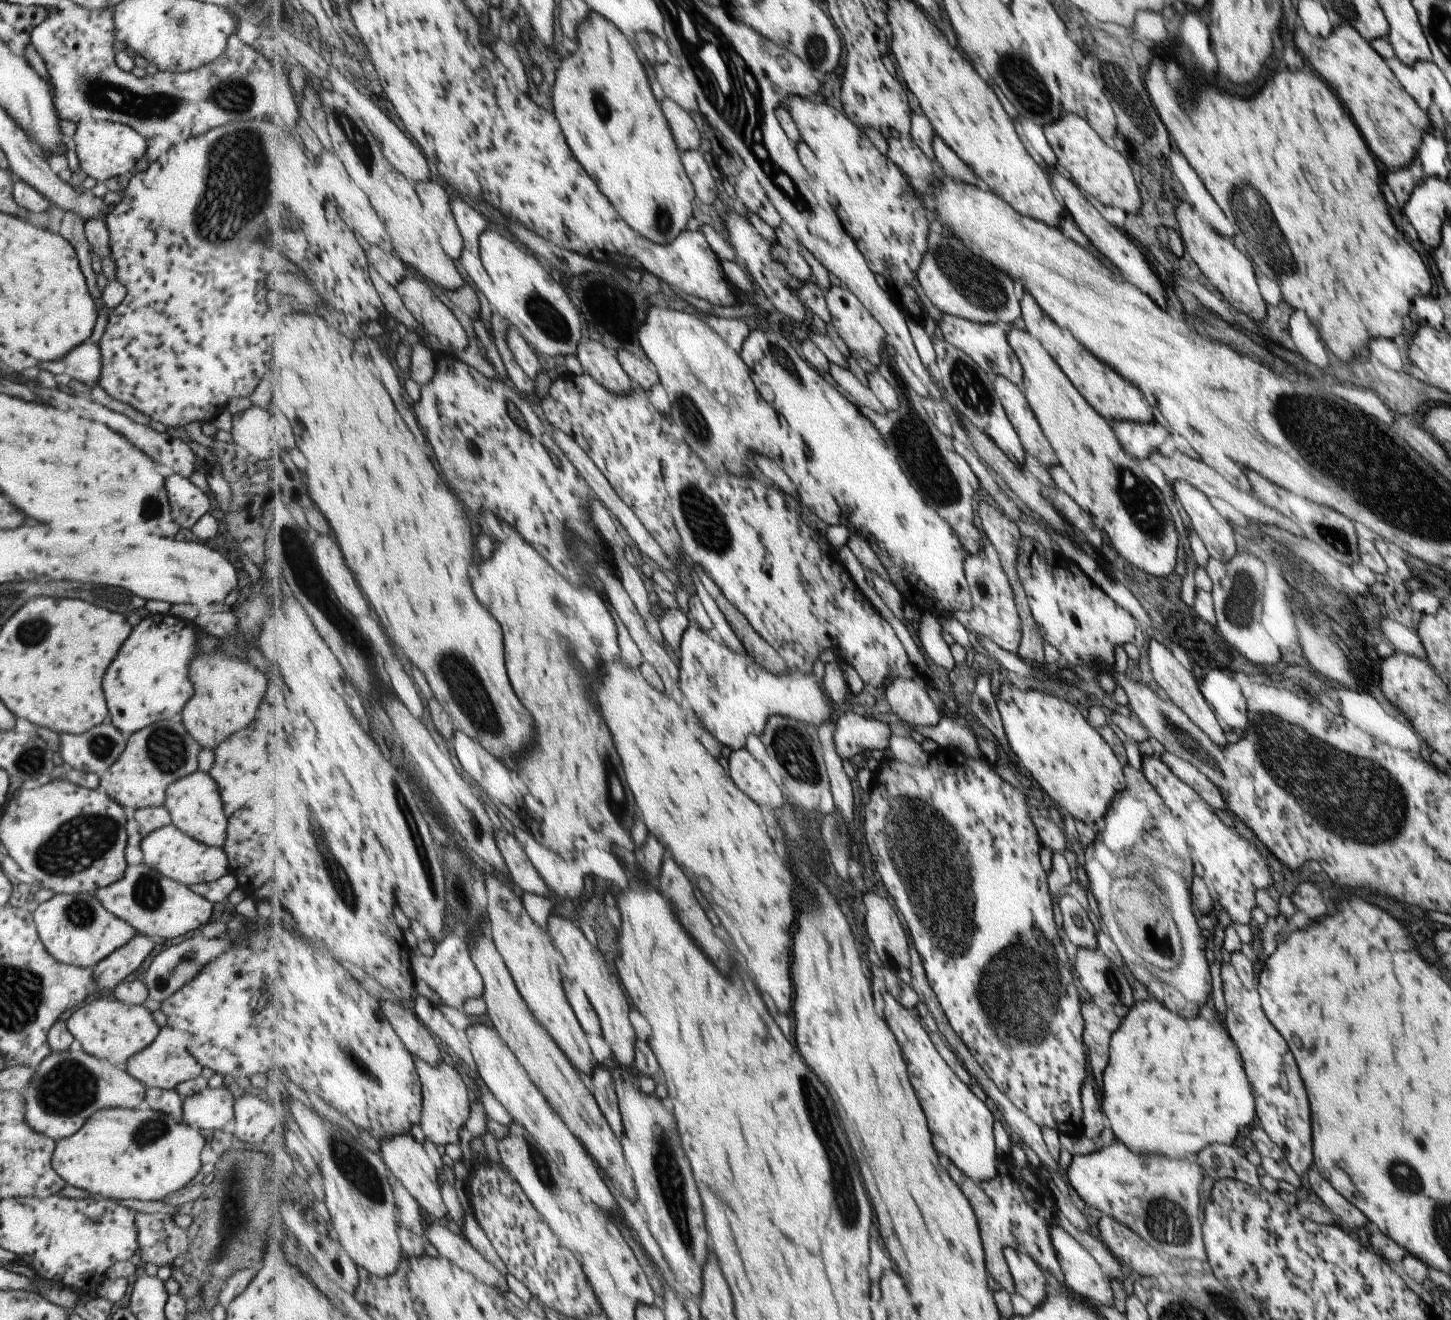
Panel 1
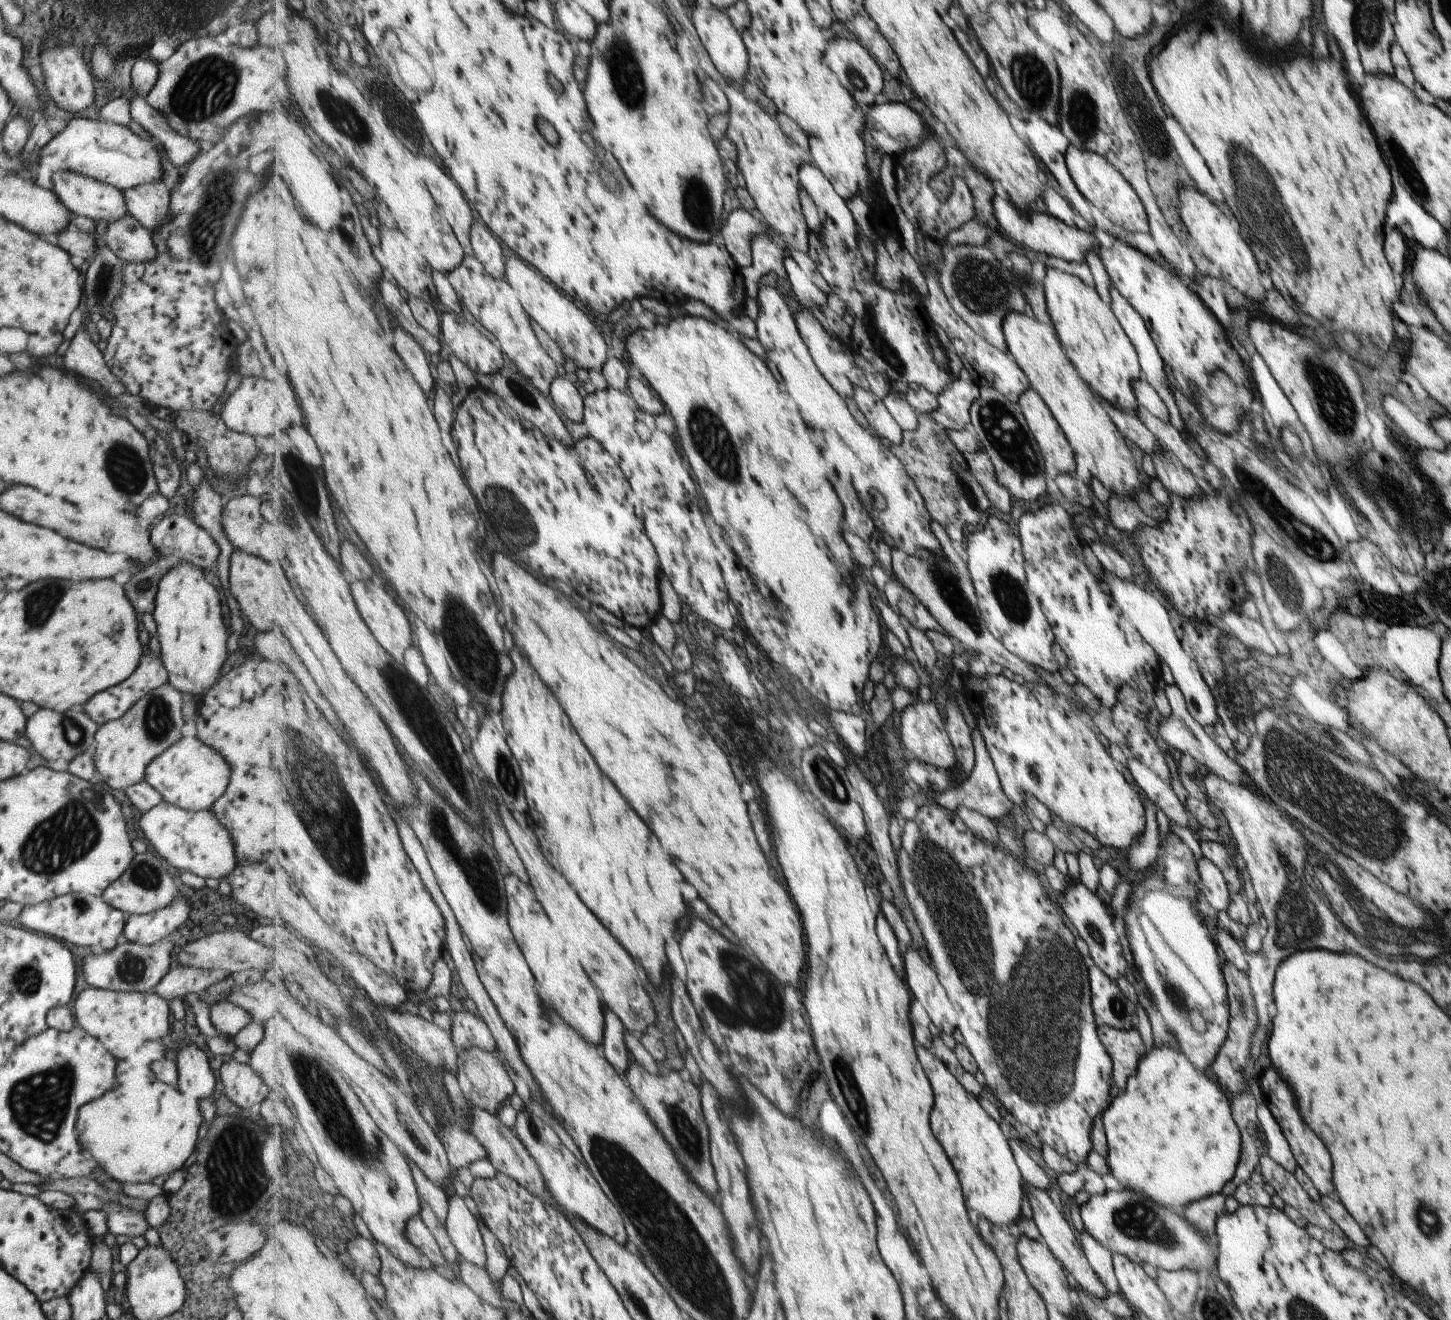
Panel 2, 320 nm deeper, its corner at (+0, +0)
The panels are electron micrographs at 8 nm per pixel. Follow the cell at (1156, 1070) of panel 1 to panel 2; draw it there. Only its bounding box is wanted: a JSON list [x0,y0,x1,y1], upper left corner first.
[1101,1047,1239,1212]

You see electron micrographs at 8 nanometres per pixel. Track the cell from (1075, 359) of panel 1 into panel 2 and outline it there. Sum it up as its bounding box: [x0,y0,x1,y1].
[1042,268,1139,414]

